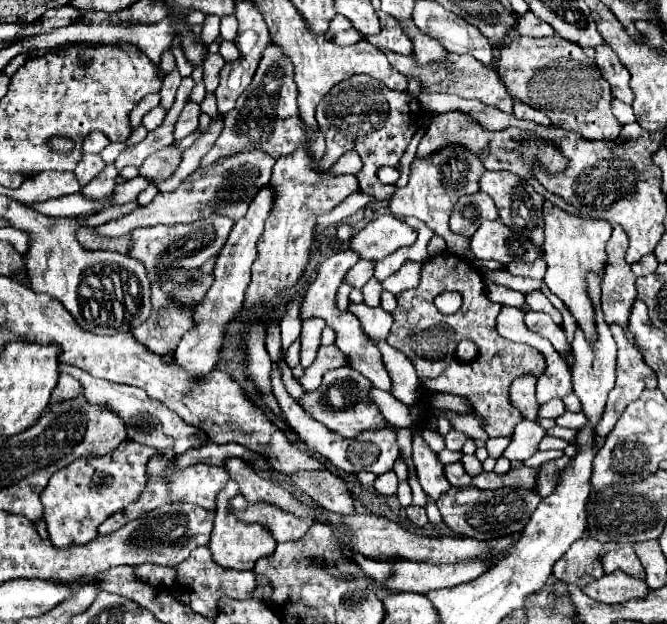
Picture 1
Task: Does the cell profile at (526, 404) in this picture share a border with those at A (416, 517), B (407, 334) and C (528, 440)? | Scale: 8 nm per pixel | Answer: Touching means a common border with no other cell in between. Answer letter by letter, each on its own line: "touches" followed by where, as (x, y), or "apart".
A: apart
B: touches (509, 393)
C: touches (530, 419)

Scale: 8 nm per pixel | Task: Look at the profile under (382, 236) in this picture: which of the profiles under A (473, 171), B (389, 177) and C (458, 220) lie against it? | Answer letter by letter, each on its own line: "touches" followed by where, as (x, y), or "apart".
A: touches (394, 215)
B: apart
C: apart

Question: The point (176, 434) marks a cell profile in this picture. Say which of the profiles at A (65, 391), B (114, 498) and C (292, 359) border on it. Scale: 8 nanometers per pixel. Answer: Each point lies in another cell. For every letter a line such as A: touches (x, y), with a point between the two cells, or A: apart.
A: touches (74, 379)
B: touches (141, 444)
C: apart

